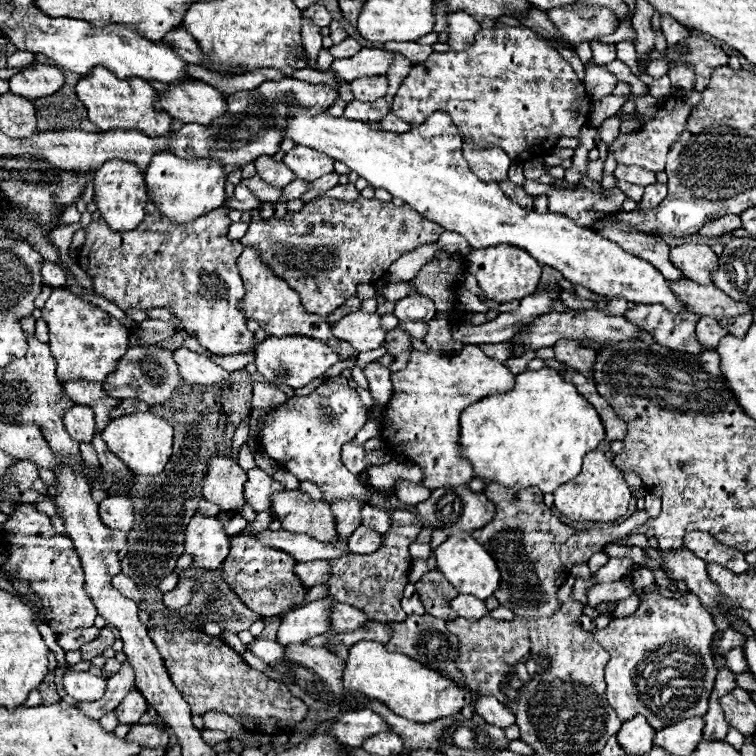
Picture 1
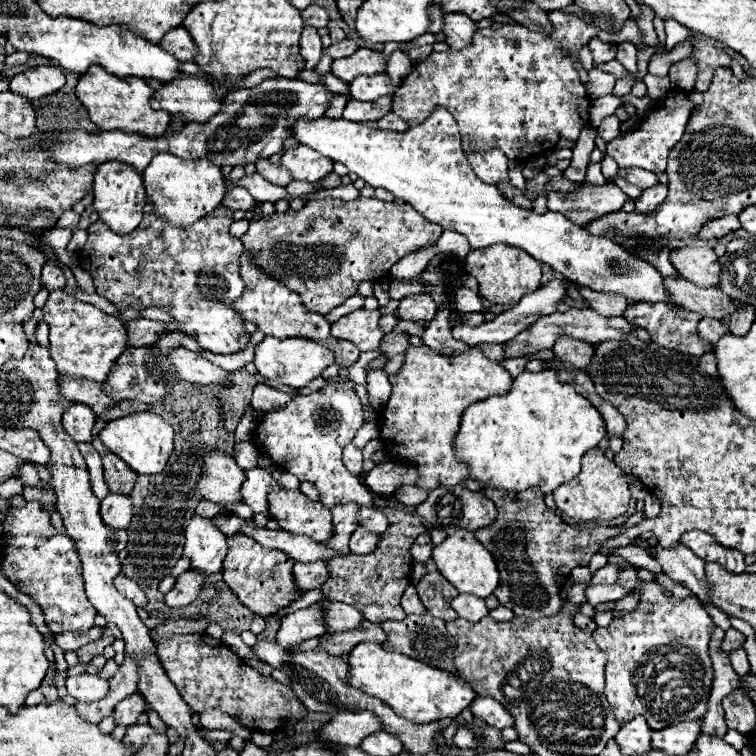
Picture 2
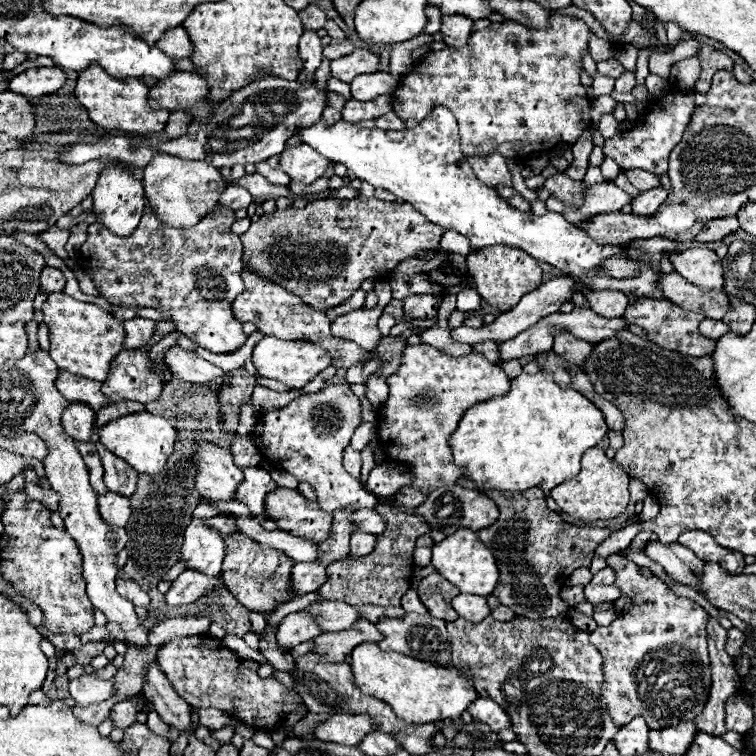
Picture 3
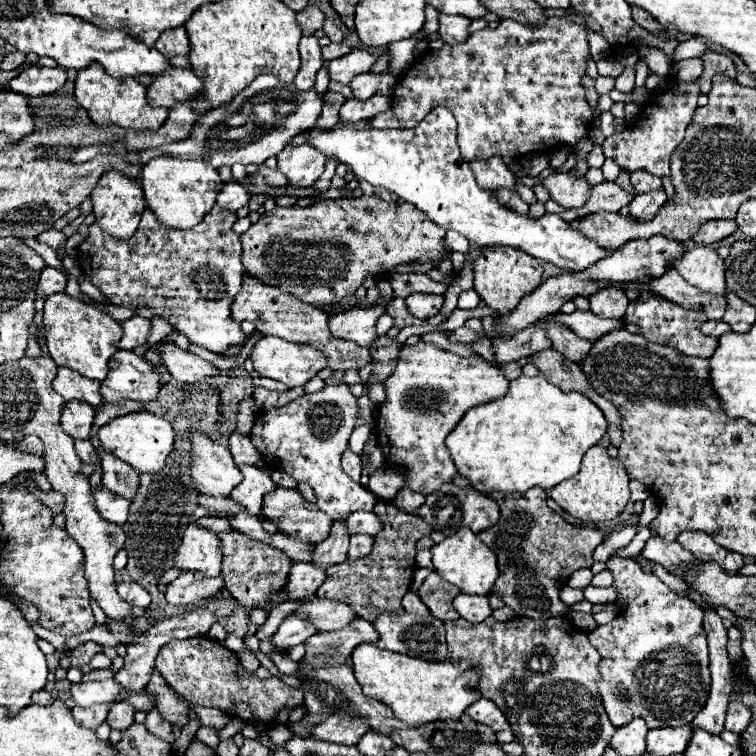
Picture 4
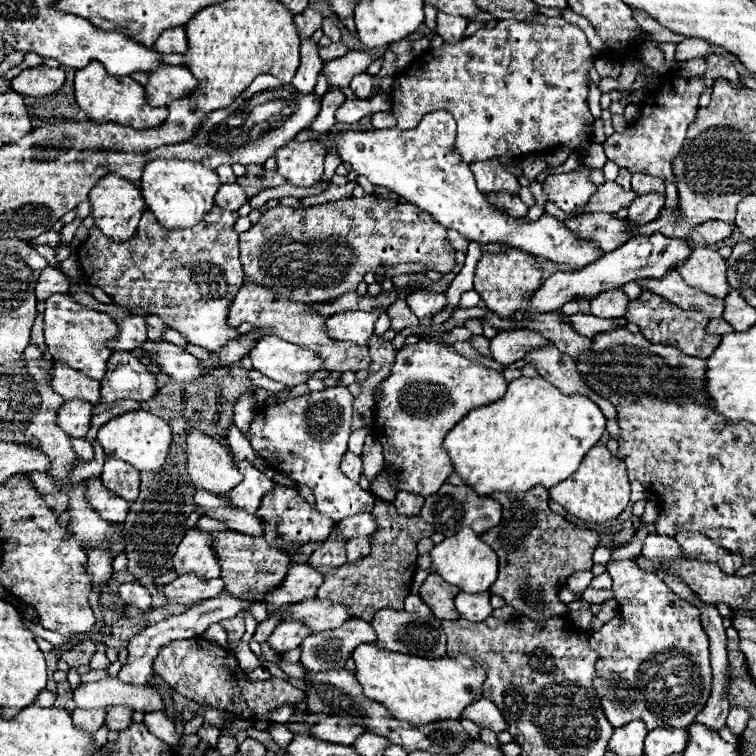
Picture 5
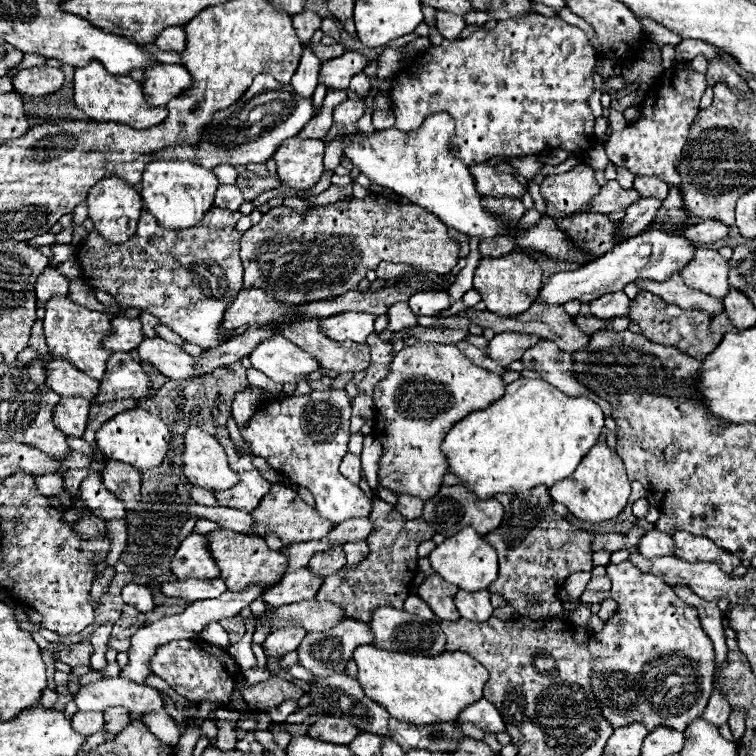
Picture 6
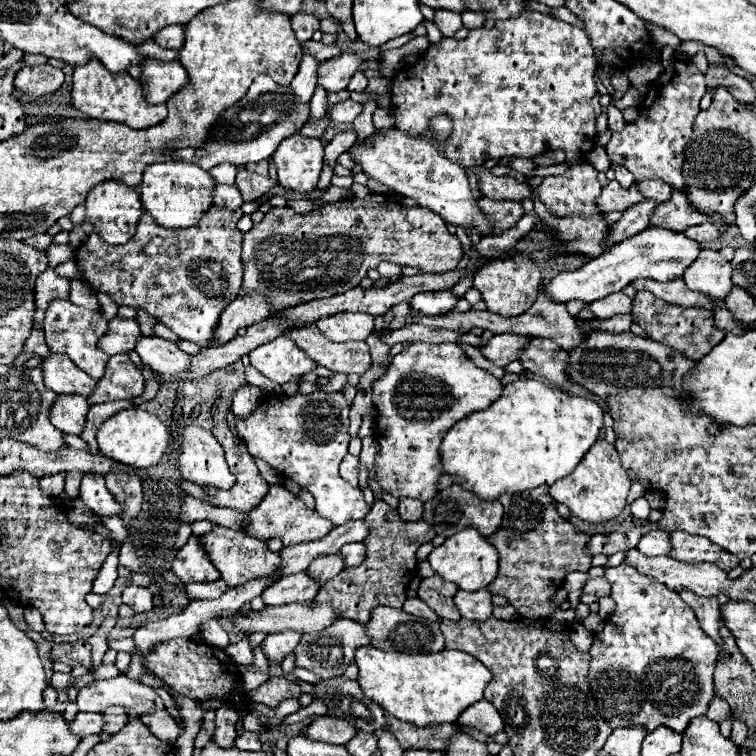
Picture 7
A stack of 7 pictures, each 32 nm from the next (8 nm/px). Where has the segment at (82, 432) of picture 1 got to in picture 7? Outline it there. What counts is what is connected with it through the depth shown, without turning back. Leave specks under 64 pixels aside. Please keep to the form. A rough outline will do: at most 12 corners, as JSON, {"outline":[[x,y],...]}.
{"outline":[[58,396],[50,422],[80,434],[88,408],[84,396]]}

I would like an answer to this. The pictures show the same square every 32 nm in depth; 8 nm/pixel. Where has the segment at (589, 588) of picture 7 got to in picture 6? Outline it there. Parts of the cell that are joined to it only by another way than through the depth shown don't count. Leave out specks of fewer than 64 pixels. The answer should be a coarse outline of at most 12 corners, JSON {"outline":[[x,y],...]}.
{"outline":[[606,576],[592,578],[586,590],[610,592],[610,580]]}

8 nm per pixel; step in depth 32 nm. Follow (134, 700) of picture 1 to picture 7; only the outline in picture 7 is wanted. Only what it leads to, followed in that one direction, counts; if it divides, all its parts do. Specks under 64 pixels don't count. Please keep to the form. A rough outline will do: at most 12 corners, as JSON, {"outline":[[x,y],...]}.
{"outline":[[126,708],[104,710],[102,732],[114,734],[128,724]]}

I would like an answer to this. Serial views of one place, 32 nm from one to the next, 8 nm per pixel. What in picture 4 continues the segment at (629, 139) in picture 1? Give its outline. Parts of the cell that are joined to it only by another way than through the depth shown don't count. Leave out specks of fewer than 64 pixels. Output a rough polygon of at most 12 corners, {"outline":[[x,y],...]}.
{"outline":[[698,82],[666,86],[636,126],[602,142],[628,172],[670,178],[700,96]]}

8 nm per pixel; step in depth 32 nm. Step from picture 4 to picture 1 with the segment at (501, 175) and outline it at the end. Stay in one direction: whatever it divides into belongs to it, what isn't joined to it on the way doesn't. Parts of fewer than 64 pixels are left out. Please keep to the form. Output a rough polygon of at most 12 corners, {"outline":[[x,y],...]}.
{"outline":[[464,144],[480,180],[506,180],[510,158],[500,148]]}

